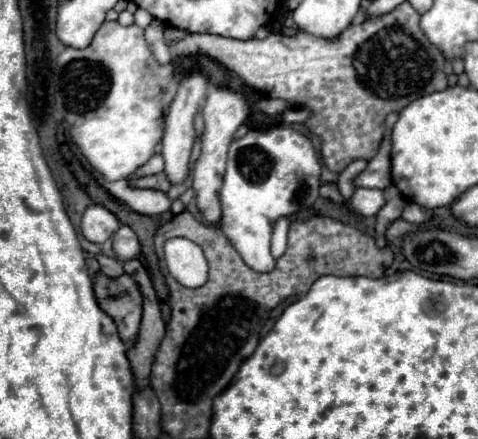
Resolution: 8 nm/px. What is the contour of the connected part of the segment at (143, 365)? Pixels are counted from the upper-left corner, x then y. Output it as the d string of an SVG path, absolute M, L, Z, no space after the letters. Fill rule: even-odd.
M130 259L124 263L124 271L132 273L132 277L136 279L136 283L142 291L142 297L144 297L144 313L142 313L138 339L128 349L128 359L130 359L134 377L136 377L136 385L144 387L144 385L148 385L148 375L150 375L150 367L154 361L154 353L166 333L166 325L162 321L160 305L158 305L156 293L152 289L152 281L150 281L144 265L138 259Z

